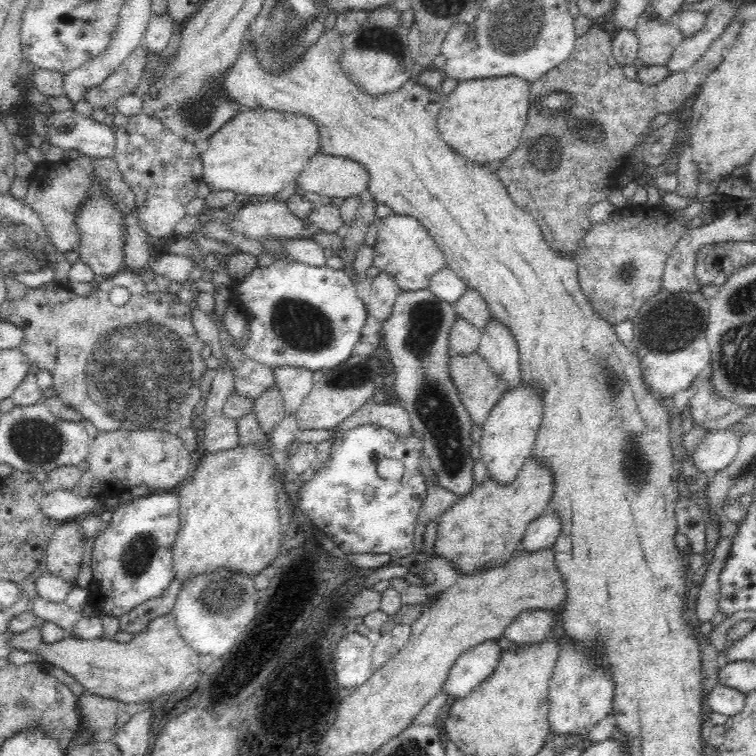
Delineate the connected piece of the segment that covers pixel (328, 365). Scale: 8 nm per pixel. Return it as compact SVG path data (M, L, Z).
M290 258L276 259L272 264L262 267L254 267L252 272L245 276L235 288L235 301L234 305L238 306L240 310L246 313L247 321L250 321L250 338L243 348L244 355L246 357L255 360L259 364L272 367L296 367L305 368L310 371L325 371L332 368L338 368L344 360L352 356L352 352L356 346L356 343L360 340L362 336L362 328L364 328L364 323L370 318L367 308L356 295L355 281L350 278L350 274L346 270L338 269L334 270L328 265L324 266L310 266L308 264L302 264L300 262L292 261Z

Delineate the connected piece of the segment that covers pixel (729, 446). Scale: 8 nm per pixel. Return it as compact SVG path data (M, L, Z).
M729 429L713 431L706 435L695 449L692 459L702 472L713 470L717 473L734 460L739 451L740 438Z

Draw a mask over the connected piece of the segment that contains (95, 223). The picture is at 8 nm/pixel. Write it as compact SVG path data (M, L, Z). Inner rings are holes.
M94 187L83 200L75 221L80 233L80 240L75 249L80 261L87 264L95 274L110 277L124 270L124 215L114 205L114 201L102 195L100 187Z

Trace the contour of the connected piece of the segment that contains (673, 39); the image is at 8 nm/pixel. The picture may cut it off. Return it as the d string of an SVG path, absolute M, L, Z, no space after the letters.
M642 19L635 26L638 54L644 65L665 65L684 38L678 26L659 19Z

